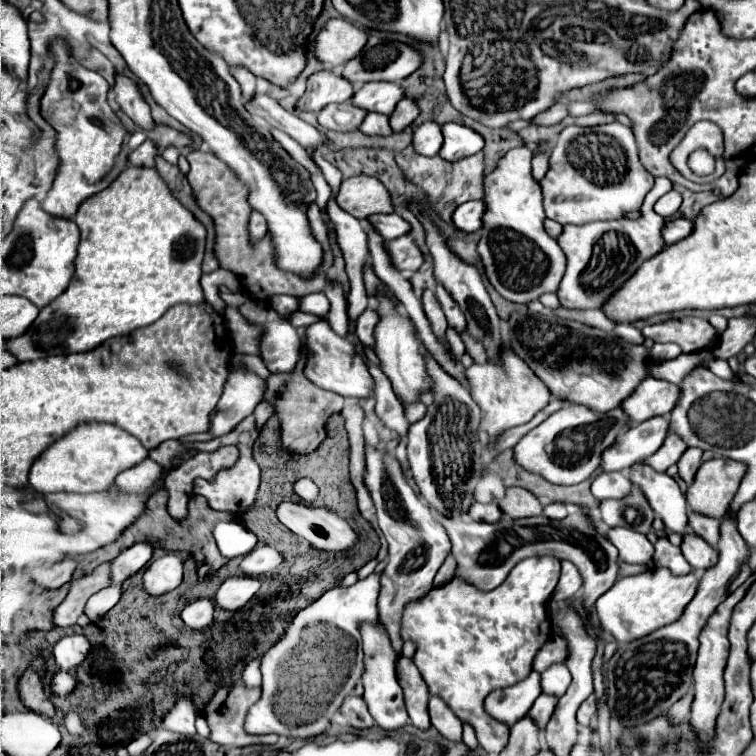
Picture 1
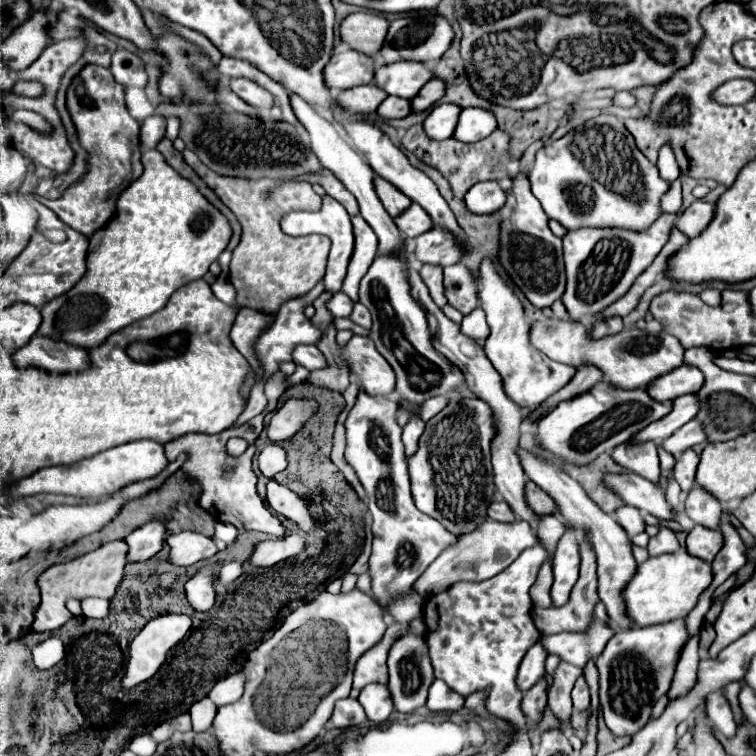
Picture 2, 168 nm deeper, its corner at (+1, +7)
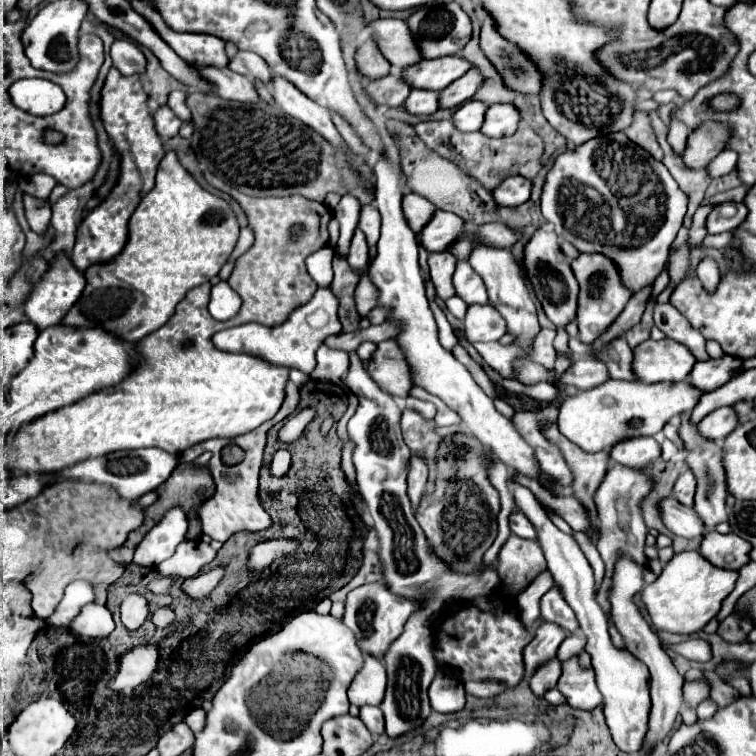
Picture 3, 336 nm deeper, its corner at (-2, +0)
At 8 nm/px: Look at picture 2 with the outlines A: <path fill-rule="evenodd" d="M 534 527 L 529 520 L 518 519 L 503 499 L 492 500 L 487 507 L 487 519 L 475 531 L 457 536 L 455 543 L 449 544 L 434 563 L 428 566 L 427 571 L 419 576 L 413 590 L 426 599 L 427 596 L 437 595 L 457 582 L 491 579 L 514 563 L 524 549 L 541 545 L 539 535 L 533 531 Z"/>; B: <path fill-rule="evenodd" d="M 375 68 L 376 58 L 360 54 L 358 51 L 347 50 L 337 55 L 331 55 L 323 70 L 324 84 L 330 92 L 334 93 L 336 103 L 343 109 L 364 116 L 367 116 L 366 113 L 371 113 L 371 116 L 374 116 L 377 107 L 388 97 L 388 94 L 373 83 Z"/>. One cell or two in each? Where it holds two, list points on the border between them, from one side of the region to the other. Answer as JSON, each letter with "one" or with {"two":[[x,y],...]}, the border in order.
{"A":{"two":[[487,518],[503,522],[517,519]]},"B":{"two":[[372,83],[359,84],[334,93]]}}

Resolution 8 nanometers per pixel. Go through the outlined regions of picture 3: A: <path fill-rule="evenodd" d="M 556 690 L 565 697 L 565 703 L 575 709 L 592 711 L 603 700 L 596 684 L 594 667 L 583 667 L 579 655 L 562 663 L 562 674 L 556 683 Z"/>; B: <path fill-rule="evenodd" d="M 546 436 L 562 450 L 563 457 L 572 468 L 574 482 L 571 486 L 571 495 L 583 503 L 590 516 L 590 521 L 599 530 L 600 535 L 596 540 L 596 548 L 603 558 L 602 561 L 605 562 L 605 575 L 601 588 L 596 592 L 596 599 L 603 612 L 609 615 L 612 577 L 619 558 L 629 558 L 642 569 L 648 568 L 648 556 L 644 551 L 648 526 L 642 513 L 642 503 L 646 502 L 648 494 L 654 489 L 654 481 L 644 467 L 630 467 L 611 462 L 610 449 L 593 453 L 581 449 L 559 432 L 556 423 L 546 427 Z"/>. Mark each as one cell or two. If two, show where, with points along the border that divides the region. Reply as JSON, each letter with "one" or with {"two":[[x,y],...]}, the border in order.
{"A":"one","B":{"two":[[611,462],[592,496],[593,505],[597,512],[597,526]]}}

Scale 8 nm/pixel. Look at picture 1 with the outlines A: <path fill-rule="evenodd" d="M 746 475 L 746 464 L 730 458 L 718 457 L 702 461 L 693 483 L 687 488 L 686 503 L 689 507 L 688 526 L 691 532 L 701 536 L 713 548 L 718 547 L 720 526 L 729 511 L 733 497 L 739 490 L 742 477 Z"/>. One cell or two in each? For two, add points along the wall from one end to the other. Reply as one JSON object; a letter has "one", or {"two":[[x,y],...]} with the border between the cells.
{"A":{"two":[[689,509],[691,508],[721,519]]}}

